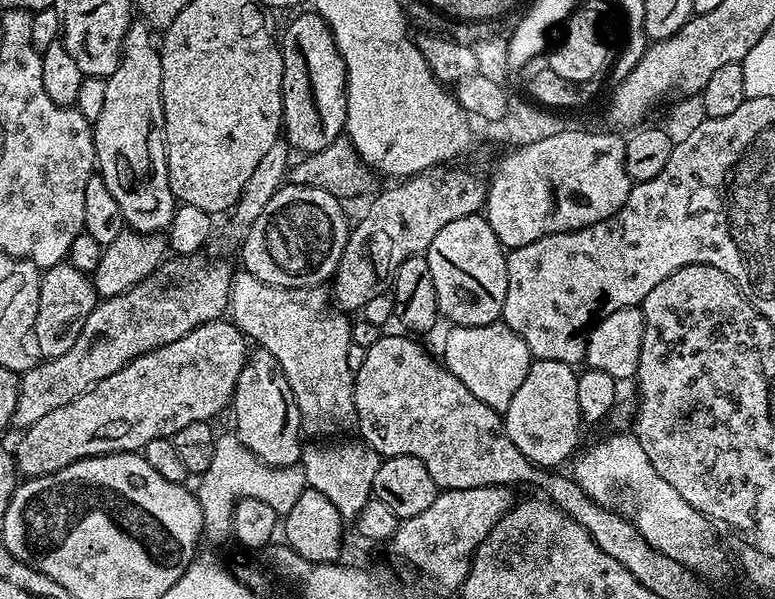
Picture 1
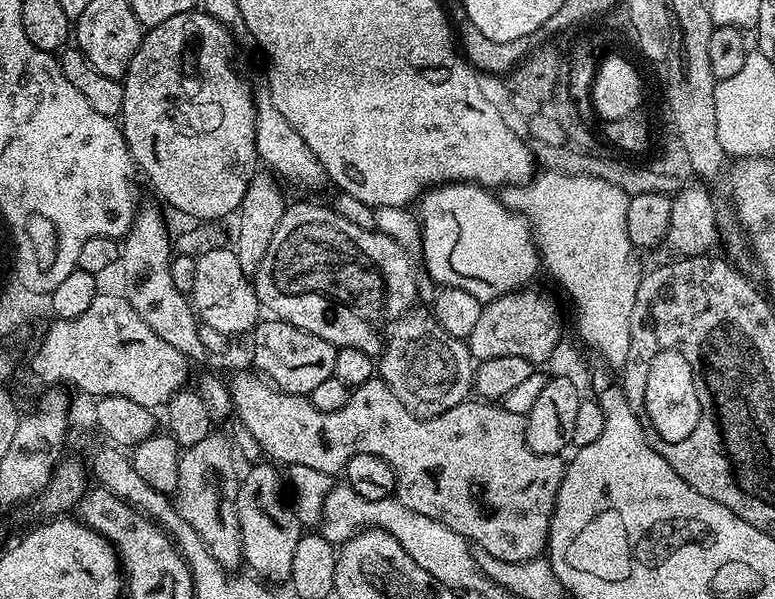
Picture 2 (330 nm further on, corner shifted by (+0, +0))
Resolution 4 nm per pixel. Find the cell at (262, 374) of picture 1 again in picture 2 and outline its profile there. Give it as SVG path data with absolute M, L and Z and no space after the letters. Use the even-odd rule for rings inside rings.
M256 462L249 468L252 469L248 473L243 473L236 495L236 509L244 547L243 563L249 564L253 568L251 571L265 581L287 581L292 575L294 550L302 535L302 525L295 503L290 499L286 491L285 477L275 463Z

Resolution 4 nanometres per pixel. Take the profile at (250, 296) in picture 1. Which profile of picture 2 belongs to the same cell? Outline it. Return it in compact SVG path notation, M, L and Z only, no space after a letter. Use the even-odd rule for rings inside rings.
M228 246L196 257L196 281L190 300L200 324L210 326L229 338L235 338L239 332L251 333L262 316L256 285L242 270L235 251Z

